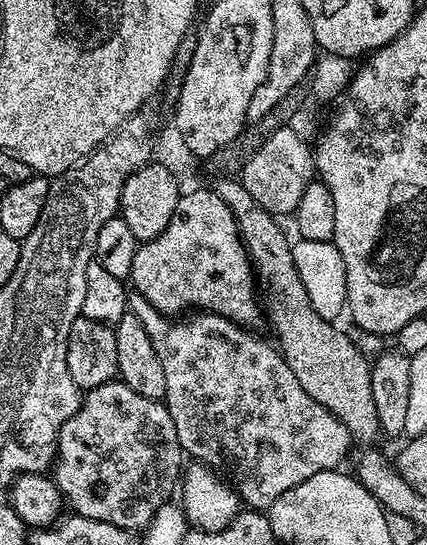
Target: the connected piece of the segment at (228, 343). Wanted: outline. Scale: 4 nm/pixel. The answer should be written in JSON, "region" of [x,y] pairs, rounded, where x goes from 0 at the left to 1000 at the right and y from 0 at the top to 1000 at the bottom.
{"region":[[[309,532],[300,539],[297,569],[321,582],[321,589],[330,589],[340,611],[349,611],[349,626],[358,626],[358,640],[368,640],[368,655],[377,661],[377,677],[386,677],[386,741],[398,763],[405,765],[407,785],[415,787],[415,804],[429,820],[431,837],[445,839],[459,850],[480,851],[520,873],[581,932],[630,934],[639,927],[639,919],[649,919],[649,912],[677,905],[677,897],[705,890],[705,883],[724,883],[724,875],[742,875],[742,868],[782,864],[806,855],[803,840],[810,839],[813,826],[827,818],[822,796],[808,787],[808,780],[799,780],[799,772],[789,772],[789,765],[780,765],[780,758],[770,758],[770,750],[761,750],[761,743],[733,736],[733,728],[724,728],[724,721],[714,721],[714,714],[705,714],[705,699],[696,699],[696,692],[686,692],[686,677],[677,677],[663,653],[637,631],[632,637],[621,624],[604,622],[588,609],[595,606],[548,593],[543,585],[492,574],[457,574],[438,582],[450,582],[450,585],[393,582],[358,560],[349,560],[349,552],[340,552],[340,545],[330,545],[330,538],[321,532]]]}

